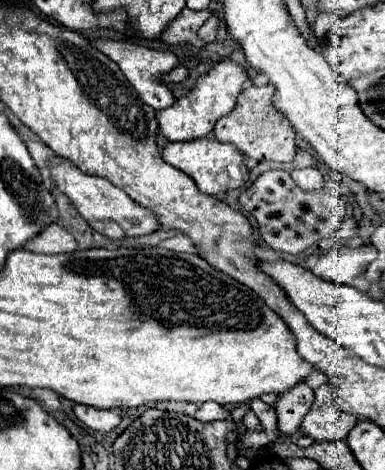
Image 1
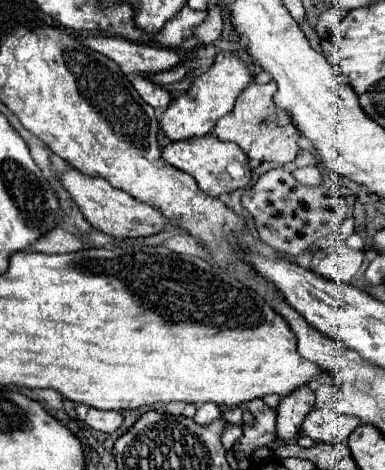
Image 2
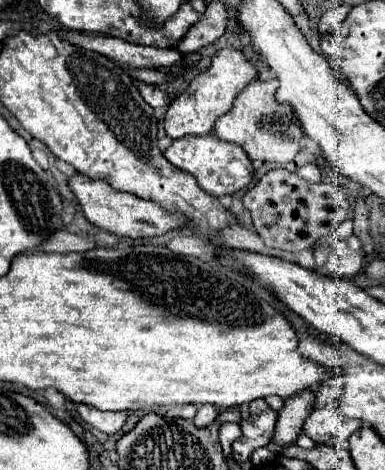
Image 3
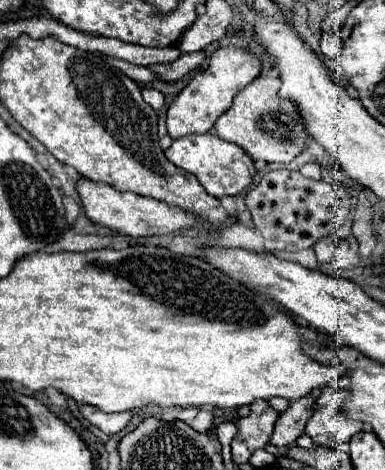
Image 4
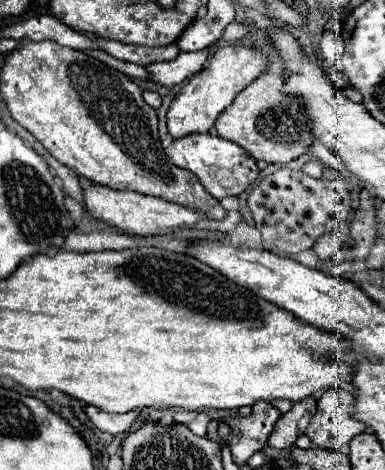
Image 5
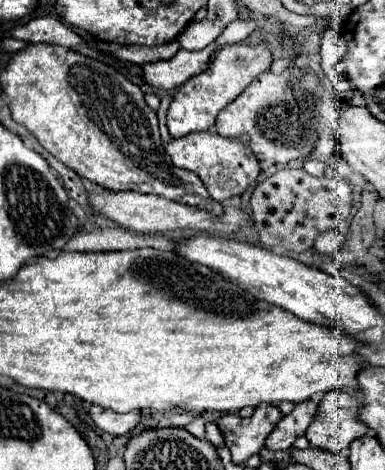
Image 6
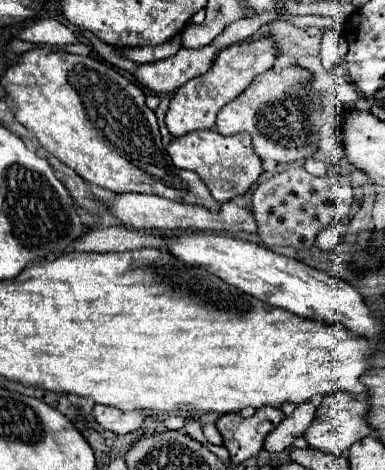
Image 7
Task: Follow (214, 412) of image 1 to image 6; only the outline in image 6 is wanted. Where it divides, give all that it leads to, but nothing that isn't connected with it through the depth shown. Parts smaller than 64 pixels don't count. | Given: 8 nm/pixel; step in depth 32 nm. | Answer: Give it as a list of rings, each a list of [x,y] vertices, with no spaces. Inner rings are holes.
[[[198,414],[198,416],[186,426],[186,430],[188,430],[190,434],[194,434],[196,438],[204,438],[204,426],[206,426],[206,418],[204,418],[202,414]]]

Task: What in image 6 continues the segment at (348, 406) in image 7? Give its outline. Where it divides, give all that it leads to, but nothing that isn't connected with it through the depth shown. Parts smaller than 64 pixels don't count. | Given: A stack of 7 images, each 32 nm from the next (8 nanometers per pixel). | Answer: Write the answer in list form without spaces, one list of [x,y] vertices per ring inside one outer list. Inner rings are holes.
[[[330,390],[322,396],[318,412],[306,430],[312,446],[342,452],[356,436],[364,436],[368,426],[356,418],[360,398],[350,396],[346,390]]]

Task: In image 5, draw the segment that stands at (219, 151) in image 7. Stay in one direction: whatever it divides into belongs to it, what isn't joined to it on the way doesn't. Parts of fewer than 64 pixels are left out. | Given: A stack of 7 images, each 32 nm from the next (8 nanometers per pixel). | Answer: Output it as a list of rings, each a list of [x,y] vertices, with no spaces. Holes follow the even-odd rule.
[[[214,132],[190,134],[190,136],[184,136],[184,138],[178,138],[178,140],[172,142],[170,148],[166,148],[166,156],[178,168],[184,168],[184,170],[190,170],[192,174],[196,174],[198,180],[202,182],[202,186],[216,200],[222,200],[226,196],[242,194],[258,176],[256,160],[244,148],[240,148],[234,142],[228,142],[228,140],[220,138]]]

